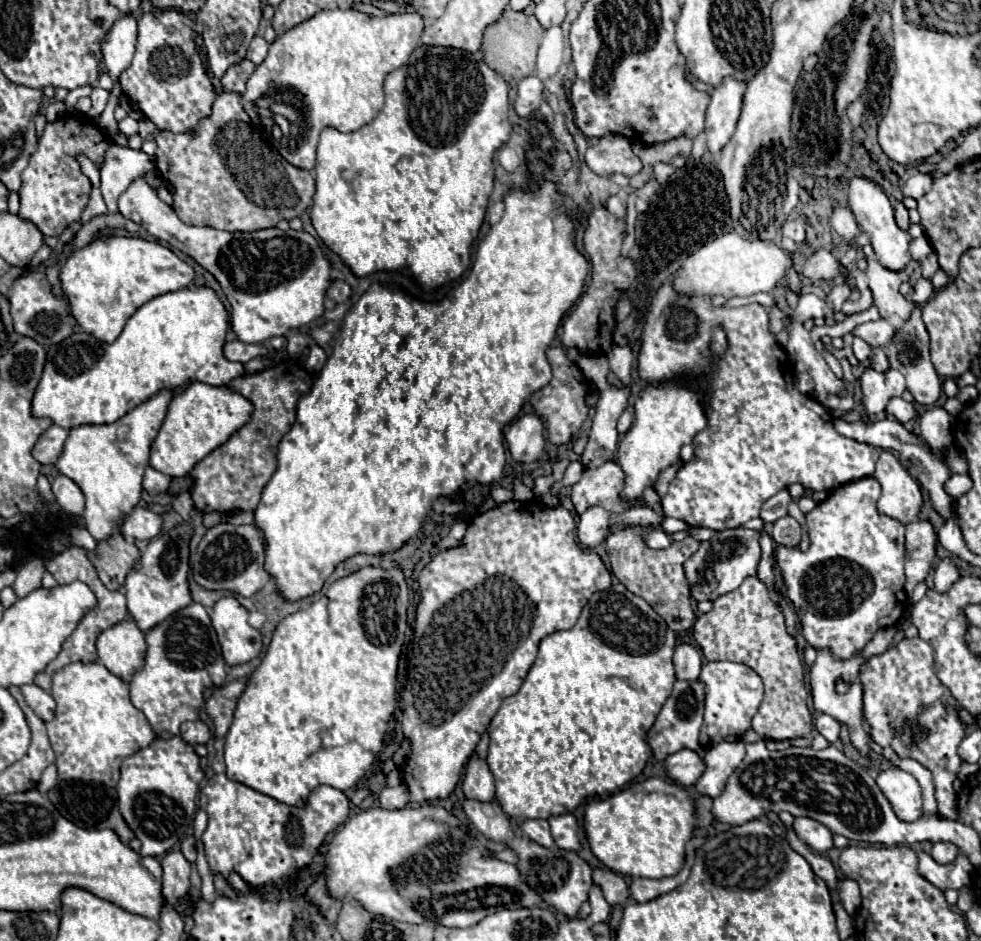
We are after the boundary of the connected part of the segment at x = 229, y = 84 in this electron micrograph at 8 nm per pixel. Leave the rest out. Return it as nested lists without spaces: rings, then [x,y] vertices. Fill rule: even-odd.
[[[240,60],[238,64],[232,64],[224,76],[220,78],[224,90],[230,90],[230,92],[236,92],[236,94],[242,94],[246,90],[246,80],[250,76],[250,72],[254,72],[254,64],[250,64],[250,60]]]

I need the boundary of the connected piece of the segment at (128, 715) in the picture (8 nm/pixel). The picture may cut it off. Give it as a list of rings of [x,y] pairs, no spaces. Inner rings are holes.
[[[74,662],[60,668],[52,674],[50,694],[56,700],[56,712],[54,720],[46,722],[46,730],[62,780],[116,786],[122,760],[150,746],[156,738],[146,716],[130,702],[128,682],[112,674],[100,662]]]

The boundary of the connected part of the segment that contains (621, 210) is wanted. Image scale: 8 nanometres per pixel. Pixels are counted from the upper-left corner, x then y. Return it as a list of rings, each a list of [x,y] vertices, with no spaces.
[[[612,196],[610,198],[610,202],[608,202],[608,210],[624,224],[624,218],[626,218],[626,206],[616,198],[616,196]]]

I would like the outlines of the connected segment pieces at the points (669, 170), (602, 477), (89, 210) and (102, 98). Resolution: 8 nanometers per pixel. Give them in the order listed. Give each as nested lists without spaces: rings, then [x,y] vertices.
[[[656,164],[656,166],[654,166],[654,178],[661,184],[666,184],[668,178],[670,178],[674,172],[674,166],[670,166],[670,164]]]
[[[608,460],[598,468],[584,468],[582,478],[572,486],[570,498],[572,498],[576,514],[582,514],[590,506],[600,506],[600,508],[604,508],[604,510],[608,510],[612,514],[622,514],[622,512],[626,512],[630,508],[636,508],[636,506],[642,506],[642,504],[648,506],[648,508],[654,508],[654,510],[660,508],[660,496],[654,490],[654,486],[648,486],[638,500],[622,500],[622,490],[624,490],[624,470],[620,468],[618,462]]]
[[[94,188],[92,194],[90,194],[90,202],[88,202],[86,210],[84,210],[82,216],[80,216],[80,224],[86,224],[90,218],[94,218],[94,216],[98,216],[98,214],[106,214],[106,212],[108,212],[108,210],[106,210],[106,204],[104,204],[104,200],[102,200],[102,194],[100,194],[98,188]]]
[[[96,86],[94,90],[92,90],[92,94],[90,94],[90,98],[92,98],[92,110],[88,112],[88,116],[90,118],[98,118],[100,114],[102,114],[102,110],[104,110],[104,106],[106,106],[106,102],[108,102],[108,90],[104,90],[104,88],[100,88],[100,86]]]

